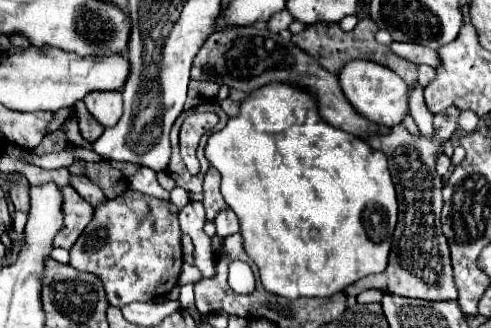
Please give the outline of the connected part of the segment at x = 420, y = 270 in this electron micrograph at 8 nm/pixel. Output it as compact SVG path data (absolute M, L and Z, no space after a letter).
M449 106L445 112L437 114L433 124L437 138L417 138L411 136L403 126L393 126L387 134L371 134L367 140L369 146L375 150L383 150L389 160L389 172L393 176L393 184L397 190L399 200L399 220L393 236L393 248L389 256L389 266L381 274L367 276L355 286L349 286L345 294L357 296L367 288L379 288L385 294L397 294L407 298L421 298L421 300L455 300L457 286L453 280L453 266L449 258L449 246L441 232L441 176L435 170L435 156L441 152L441 142L451 138L457 128L461 110Z

